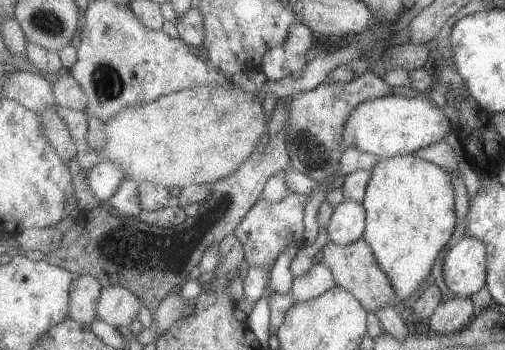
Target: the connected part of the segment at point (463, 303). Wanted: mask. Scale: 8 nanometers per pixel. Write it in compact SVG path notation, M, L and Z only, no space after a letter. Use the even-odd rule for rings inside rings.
M471 297L447 299L429 318L429 329L433 333L455 333L467 327L478 314L477 306Z

